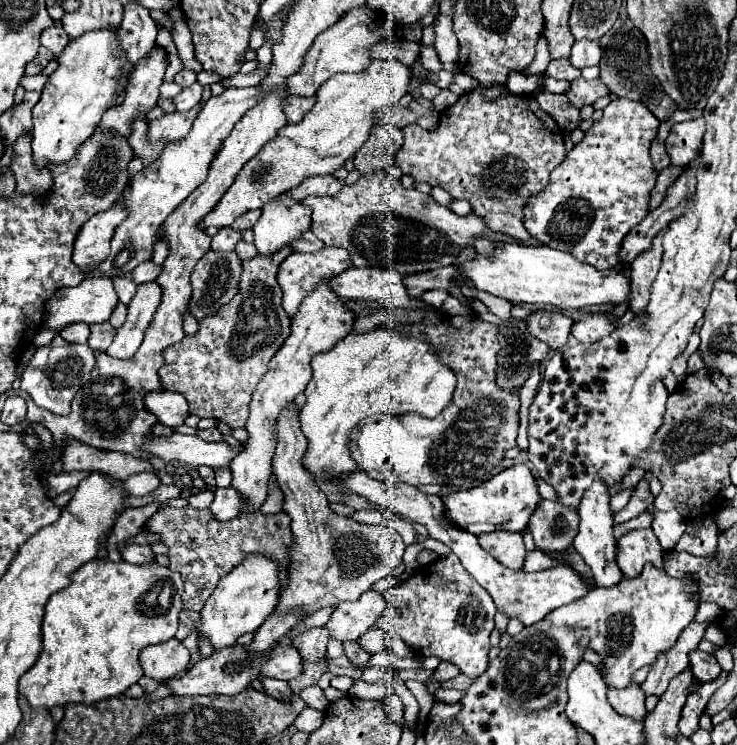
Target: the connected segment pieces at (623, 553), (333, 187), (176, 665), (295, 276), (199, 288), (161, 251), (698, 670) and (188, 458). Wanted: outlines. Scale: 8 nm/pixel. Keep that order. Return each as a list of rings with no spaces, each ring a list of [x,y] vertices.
[[[651,528],[633,530],[625,534],[619,542],[617,564],[625,578],[637,578],[645,564],[653,564],[657,570],[663,570],[663,548]]]
[[[311,176],[307,180],[303,180],[297,188],[289,190],[287,196],[291,200],[301,202],[307,196],[333,196],[341,190],[343,180],[337,180],[333,176]]]
[[[171,638],[155,646],[147,646],[139,654],[139,662],[145,670],[145,676],[161,682],[185,670],[189,664],[189,658],[191,658],[189,650],[177,638]]]
[[[323,248],[315,254],[291,252],[279,270],[279,284],[283,288],[283,308],[289,316],[297,312],[299,302],[327,276],[337,276],[351,268],[349,252],[343,248]]]
[[[207,252],[191,274],[193,296],[189,300],[189,312],[201,320],[229,304],[237,294],[241,272],[243,268],[235,252]]]
[[[159,234],[159,236],[157,236],[157,242],[155,242],[155,254],[153,254],[151,260],[153,260],[155,264],[163,264],[165,256],[167,256],[167,244],[165,244],[165,240],[163,240],[163,234]]]
[[[693,650],[691,656],[689,656],[689,662],[691,662],[691,668],[693,668],[693,676],[699,678],[701,682],[715,680],[721,672],[721,666],[715,660],[715,656],[707,654],[703,650]]]
[[[173,434],[169,438],[159,438],[153,436],[147,444],[145,450],[151,454],[157,454],[165,458],[167,462],[171,460],[181,460],[191,466],[211,466],[211,468],[229,468],[233,458],[243,452],[243,444],[231,446],[225,440],[223,442],[205,442],[197,436],[183,436],[183,434]]]

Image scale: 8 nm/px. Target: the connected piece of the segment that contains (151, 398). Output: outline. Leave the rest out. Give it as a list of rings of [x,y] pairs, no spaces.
[[[169,390],[149,392],[145,396],[145,406],[165,426],[179,426],[189,416],[187,400],[179,392],[169,392]]]

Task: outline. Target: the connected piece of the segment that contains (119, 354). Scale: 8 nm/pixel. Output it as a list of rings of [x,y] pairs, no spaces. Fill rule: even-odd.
[[[155,282],[139,284],[137,294],[127,304],[127,320],[117,330],[113,344],[107,348],[107,354],[113,358],[131,358],[139,344],[143,342],[143,334],[149,328],[157,306],[161,304],[161,288]]]

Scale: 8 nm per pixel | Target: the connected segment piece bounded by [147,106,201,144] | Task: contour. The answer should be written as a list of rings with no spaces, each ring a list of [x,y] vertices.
[[[195,106],[189,112],[171,112],[159,120],[149,122],[149,128],[147,128],[149,142],[155,144],[155,142],[163,140],[165,144],[171,144],[171,142],[183,140],[189,134],[199,110],[201,110],[201,106]]]

